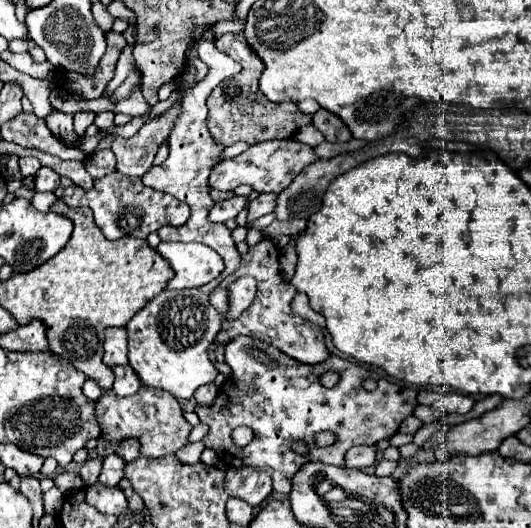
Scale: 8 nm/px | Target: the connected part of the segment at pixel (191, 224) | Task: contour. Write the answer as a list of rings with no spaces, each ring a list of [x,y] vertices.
[[[214,36],[208,38],[208,40],[198,40],[198,56],[208,64],[210,72],[208,76],[198,82],[194,88],[190,88],[182,100],[182,110],[180,110],[180,116],[176,120],[176,124],[172,126],[172,132],[168,136],[168,144],[170,144],[170,154],[168,158],[160,164],[160,166],[152,166],[142,182],[148,184],[150,188],[154,190],[160,190],[160,192],[166,192],[166,194],[172,194],[174,198],[186,202],[190,206],[190,218],[184,226],[180,228],[174,228],[174,226],[164,226],[158,230],[158,236],[162,242],[166,240],[174,240],[174,242],[202,242],[206,246],[210,246],[212,250],[216,250],[222,260],[226,262],[226,268],[224,272],[226,274],[232,274],[238,264],[240,264],[240,254],[234,246],[234,240],[230,236],[230,230],[224,226],[224,224],[212,224],[208,220],[208,212],[212,210],[214,206],[214,200],[210,196],[210,184],[208,184],[208,176],[212,172],[214,166],[218,166],[222,162],[220,154],[224,148],[220,148],[220,144],[216,144],[216,140],[212,140],[212,134],[208,132],[208,124],[206,124],[206,118],[208,118],[208,108],[206,108],[206,98],[208,94],[216,88],[216,84],[220,84],[222,80],[234,76],[236,72],[240,72],[240,64],[236,64],[230,56],[226,56],[224,52],[218,52],[216,46],[214,46]]]

